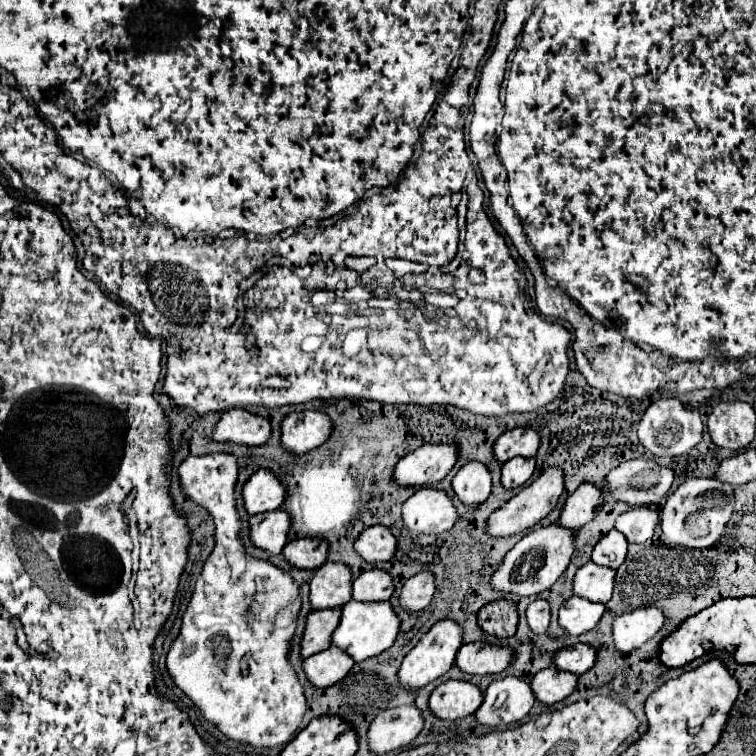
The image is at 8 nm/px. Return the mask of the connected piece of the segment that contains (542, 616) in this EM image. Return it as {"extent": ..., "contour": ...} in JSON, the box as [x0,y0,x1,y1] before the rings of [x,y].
{"extent":[526,601,550,633],"contour":[[[534,601],[528,605],[526,609],[526,619],[528,619],[528,627],[534,633],[546,633],[548,623],[550,623],[550,607],[546,601]]]}

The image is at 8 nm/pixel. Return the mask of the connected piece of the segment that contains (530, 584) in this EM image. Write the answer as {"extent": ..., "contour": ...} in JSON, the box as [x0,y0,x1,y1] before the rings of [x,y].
{"extent":[490,523,574,597],"contour":[[[556,523],[532,529],[506,553],[500,567],[496,567],[496,571],[490,577],[490,587],[500,595],[518,595],[518,597],[530,597],[550,589],[570,563],[574,551],[572,541],[574,533]]]}

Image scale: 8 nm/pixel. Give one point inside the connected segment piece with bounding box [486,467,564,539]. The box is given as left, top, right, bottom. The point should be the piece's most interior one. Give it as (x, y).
(533, 503)

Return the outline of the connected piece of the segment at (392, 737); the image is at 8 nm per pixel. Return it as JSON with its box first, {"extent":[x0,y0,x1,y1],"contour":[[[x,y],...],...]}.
{"extent":[368,705,424,755],"contour":[[[412,705],[382,711],[368,729],[368,747],[376,755],[388,755],[408,745],[422,729],[424,719]]]}

